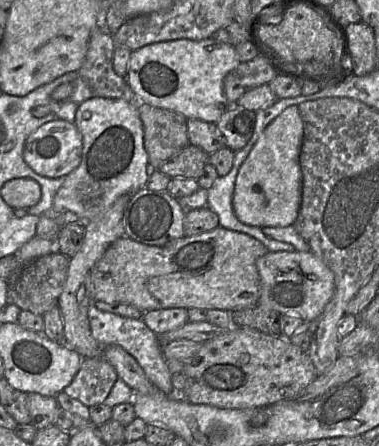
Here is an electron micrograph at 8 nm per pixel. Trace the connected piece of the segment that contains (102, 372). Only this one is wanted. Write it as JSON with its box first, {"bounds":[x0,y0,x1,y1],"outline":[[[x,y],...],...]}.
{"bounds":[64,357,117,407],"outline":[[[103,357],[84,359],[64,391],[71,398],[92,407],[104,403],[117,380],[115,369]]]}

